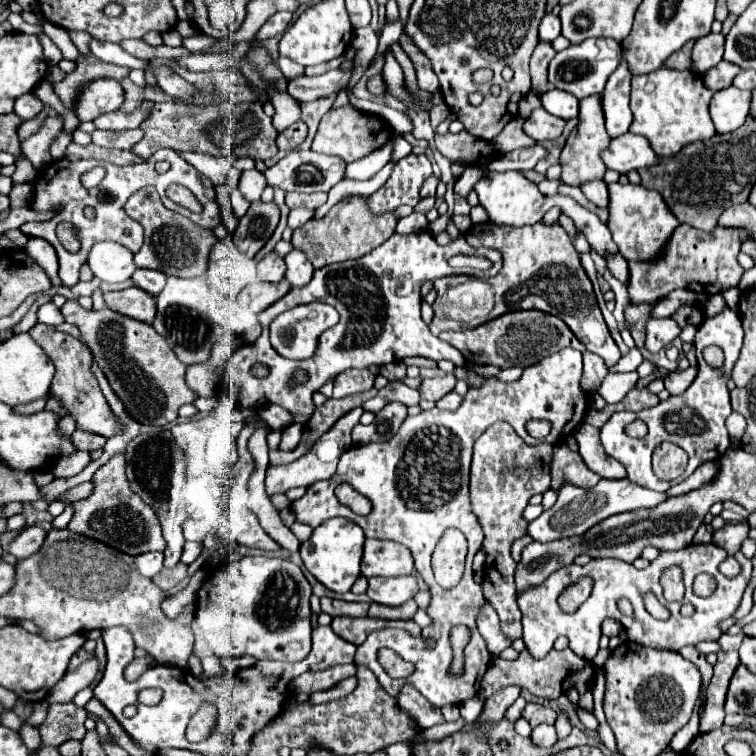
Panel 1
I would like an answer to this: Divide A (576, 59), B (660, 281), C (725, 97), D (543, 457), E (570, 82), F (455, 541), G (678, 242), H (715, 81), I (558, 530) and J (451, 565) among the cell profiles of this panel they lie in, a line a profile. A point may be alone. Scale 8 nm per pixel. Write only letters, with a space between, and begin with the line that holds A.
A E
B G
C
D
F J
H
I

